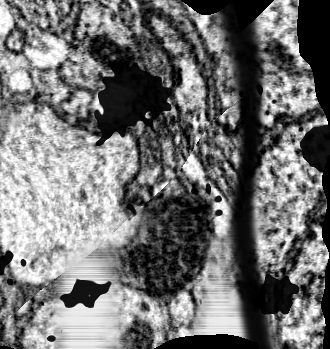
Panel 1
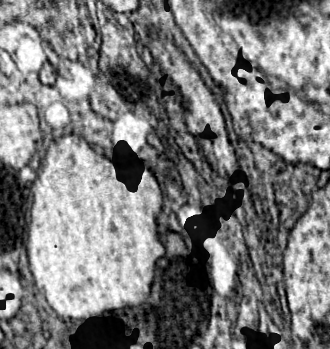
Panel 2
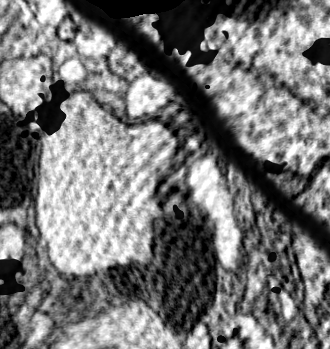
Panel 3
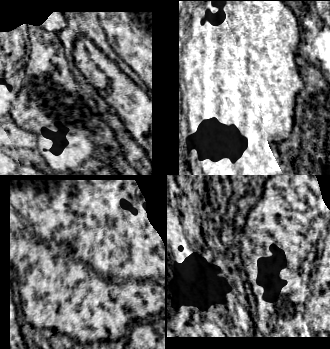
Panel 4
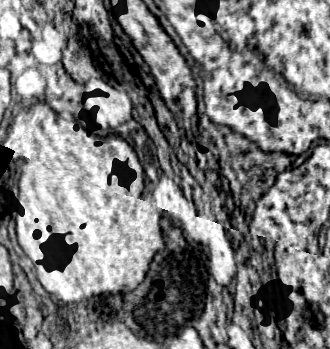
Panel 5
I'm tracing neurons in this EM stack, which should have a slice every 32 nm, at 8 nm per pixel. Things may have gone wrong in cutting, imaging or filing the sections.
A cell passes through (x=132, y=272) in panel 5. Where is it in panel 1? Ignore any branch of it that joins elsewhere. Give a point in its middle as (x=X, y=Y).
(x=62, y=211)

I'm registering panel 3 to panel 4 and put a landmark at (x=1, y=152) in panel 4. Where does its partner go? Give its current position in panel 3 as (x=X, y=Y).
(x=78, y=58)

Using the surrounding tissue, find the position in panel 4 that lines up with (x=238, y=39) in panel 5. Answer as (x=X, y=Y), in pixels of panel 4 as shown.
(x=44, y=233)

